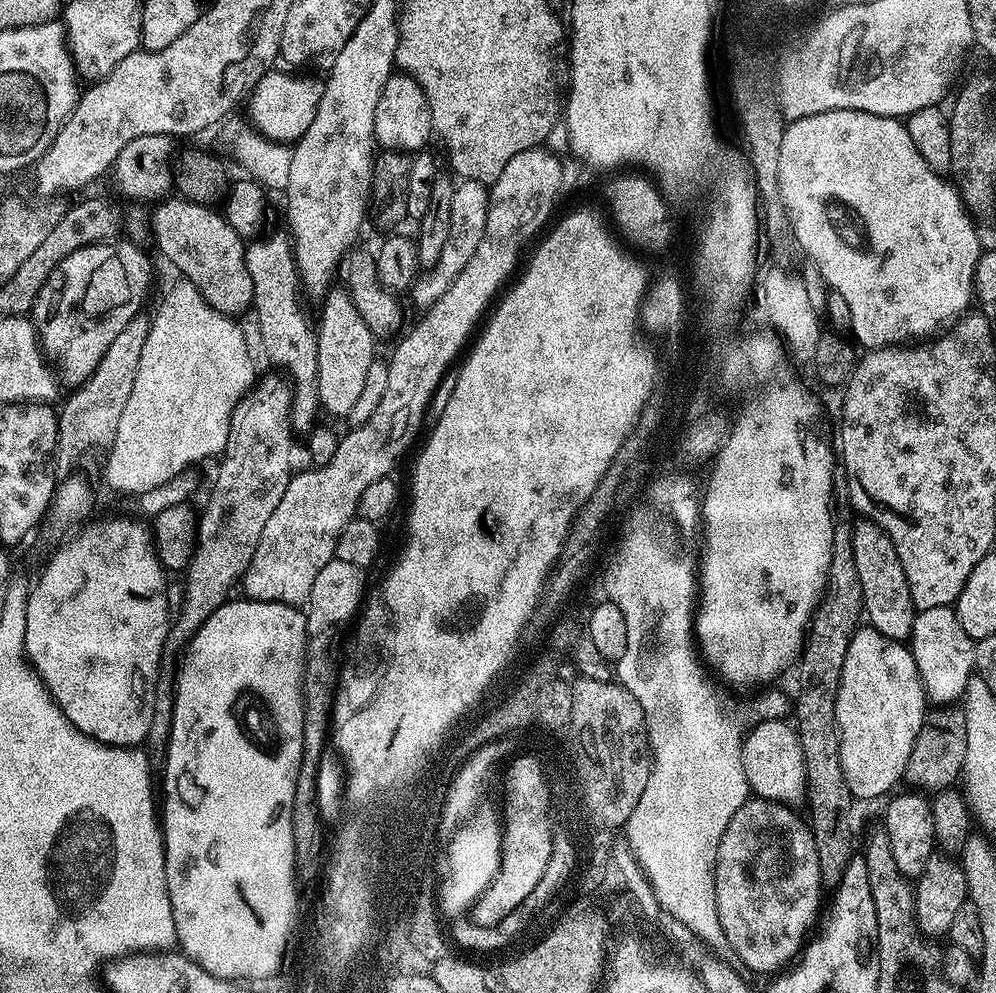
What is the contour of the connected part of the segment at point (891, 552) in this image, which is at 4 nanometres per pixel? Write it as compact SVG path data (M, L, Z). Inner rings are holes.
M860 518L852 526L852 549L854 566L858 566L858 582L862 582L863 615L867 623L874 630L886 634L886 638L907 641L912 635L917 611L910 598L906 570L902 570L902 562L898 562L894 542L890 542L887 534L873 520Z

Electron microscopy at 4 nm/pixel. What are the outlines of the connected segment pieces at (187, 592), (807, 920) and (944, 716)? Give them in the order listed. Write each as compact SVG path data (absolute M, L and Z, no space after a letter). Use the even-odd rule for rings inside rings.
M283 375L264 376L253 383L248 393L234 406L234 414L230 418L230 430L226 438L226 446L219 461L220 469L216 472L216 485L212 488L212 498L208 502L206 512L201 513L198 522L198 541L192 554L192 562L186 569L188 581L184 584L184 605L180 608L180 617L171 621L168 637L164 643L164 653L160 659L160 681L156 683L156 701L154 702L154 722L150 726L147 738L149 745L163 749L168 743L170 726L172 725L172 707L174 706L174 685L176 682L176 665L178 654L183 653L187 643L197 630L229 599L228 587L239 581L254 558L254 550L262 538L262 530L266 530L266 522L270 522L270 514L278 510L278 502L282 502L282 494L286 494L286 486L294 475L292 468L292 394L293 385Z
M750 798L738 809L734 818L730 818L718 846L714 882L718 922L722 922L722 930L726 930L726 938L738 958L742 958L745 969L753 968L756 972L775 973L787 965L801 951L812 922L815 918L817 921L822 910L822 885L814 834L809 821L788 808L791 807L784 802Z
M936 706L931 710L925 711L924 721L922 722L922 730L918 730L918 738L914 738L914 750L910 750L910 762L904 771L904 780L907 781L913 789L923 790L928 794L935 794L942 788L951 788L957 783L956 779L961 779L964 771L964 763L966 762L966 718L964 717L964 709L960 706Z

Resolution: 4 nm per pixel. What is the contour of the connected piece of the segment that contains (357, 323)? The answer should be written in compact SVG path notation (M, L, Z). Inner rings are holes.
M343 290L331 292L329 291L323 297L325 300L324 305L320 308L320 324L318 320L314 328L316 353L318 354L316 385L320 395L321 409L325 413L329 412L332 416L346 418L354 410L358 397L362 394L362 385L366 382L366 373L370 371L370 362L377 355L376 344L378 344L378 340L377 337L372 335L370 326L366 326L366 318L362 318L362 314L358 314L358 306L354 306L354 302L348 297L348 293Z

